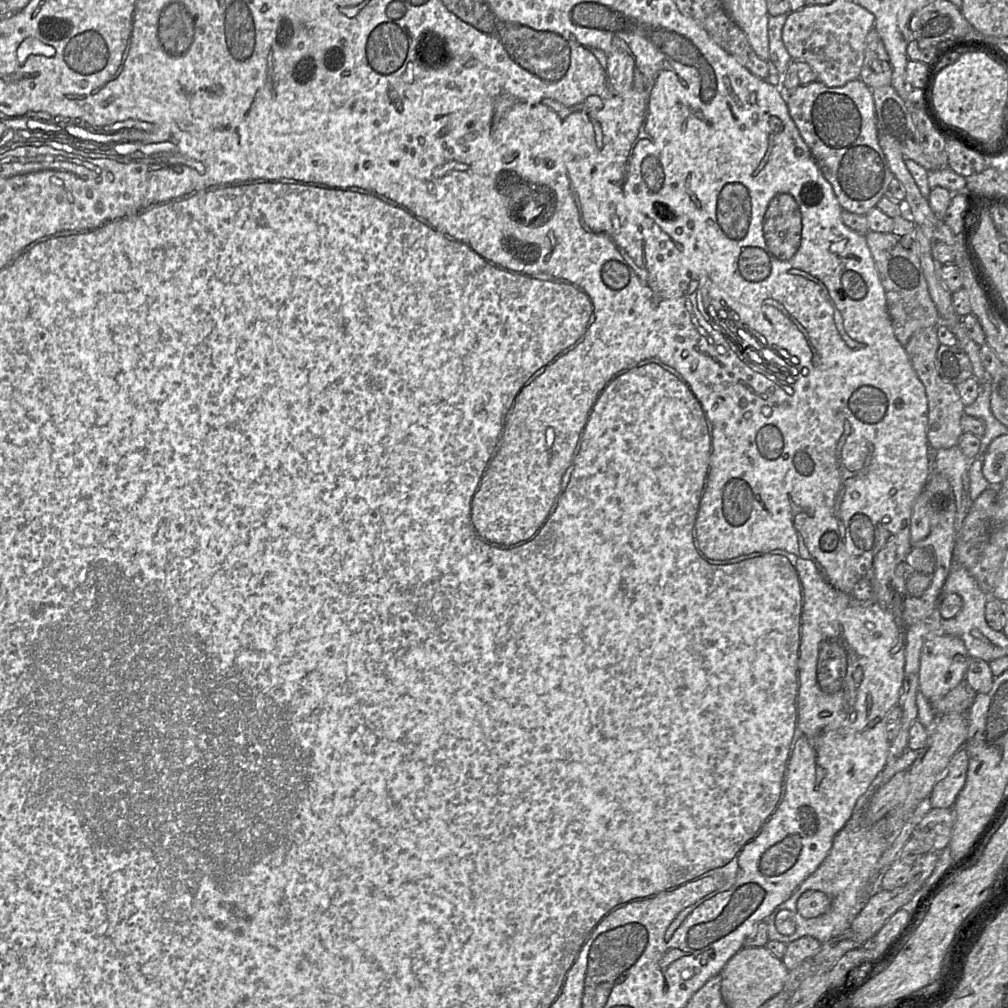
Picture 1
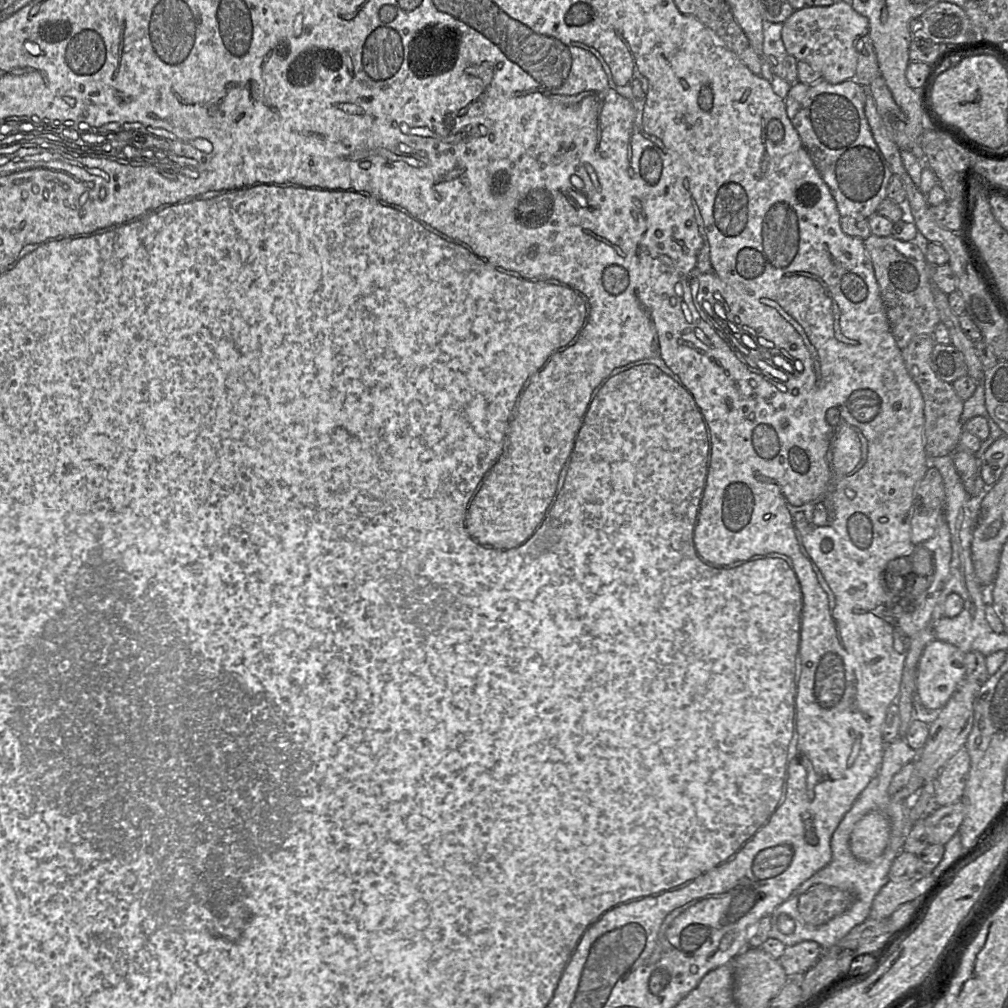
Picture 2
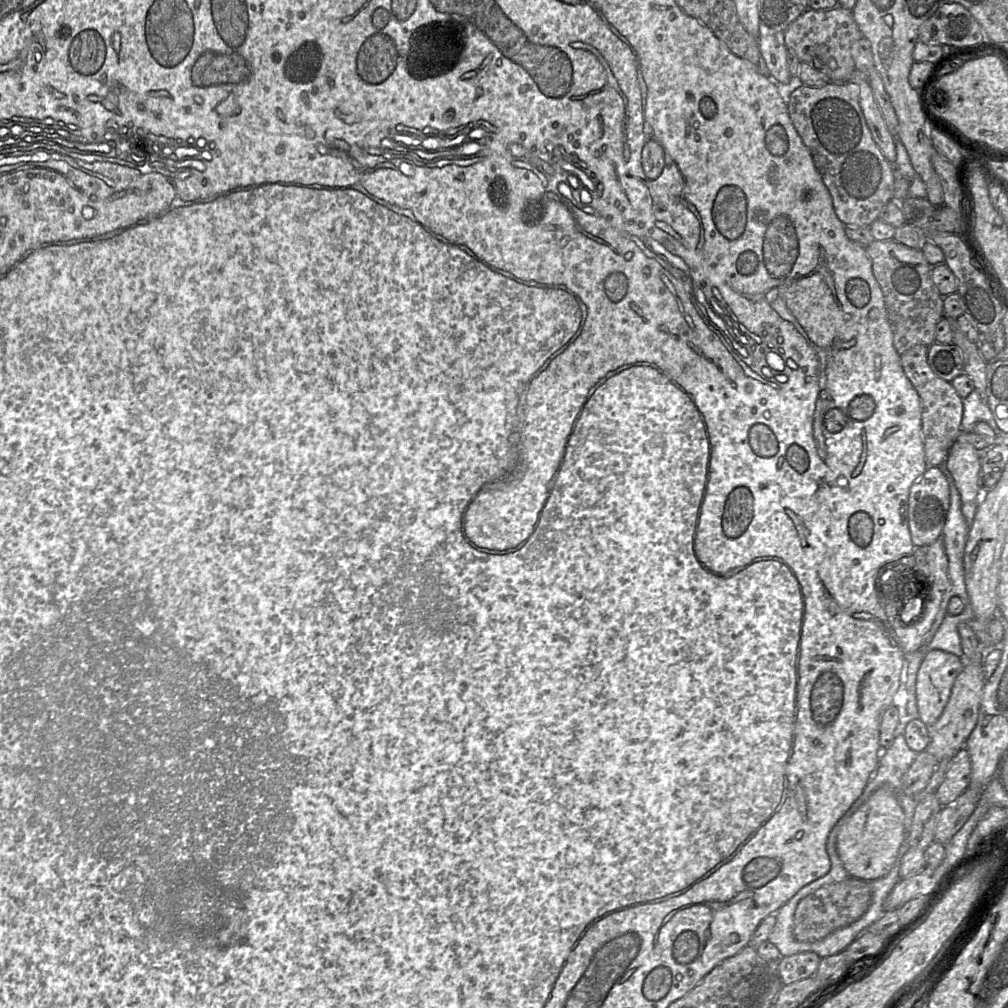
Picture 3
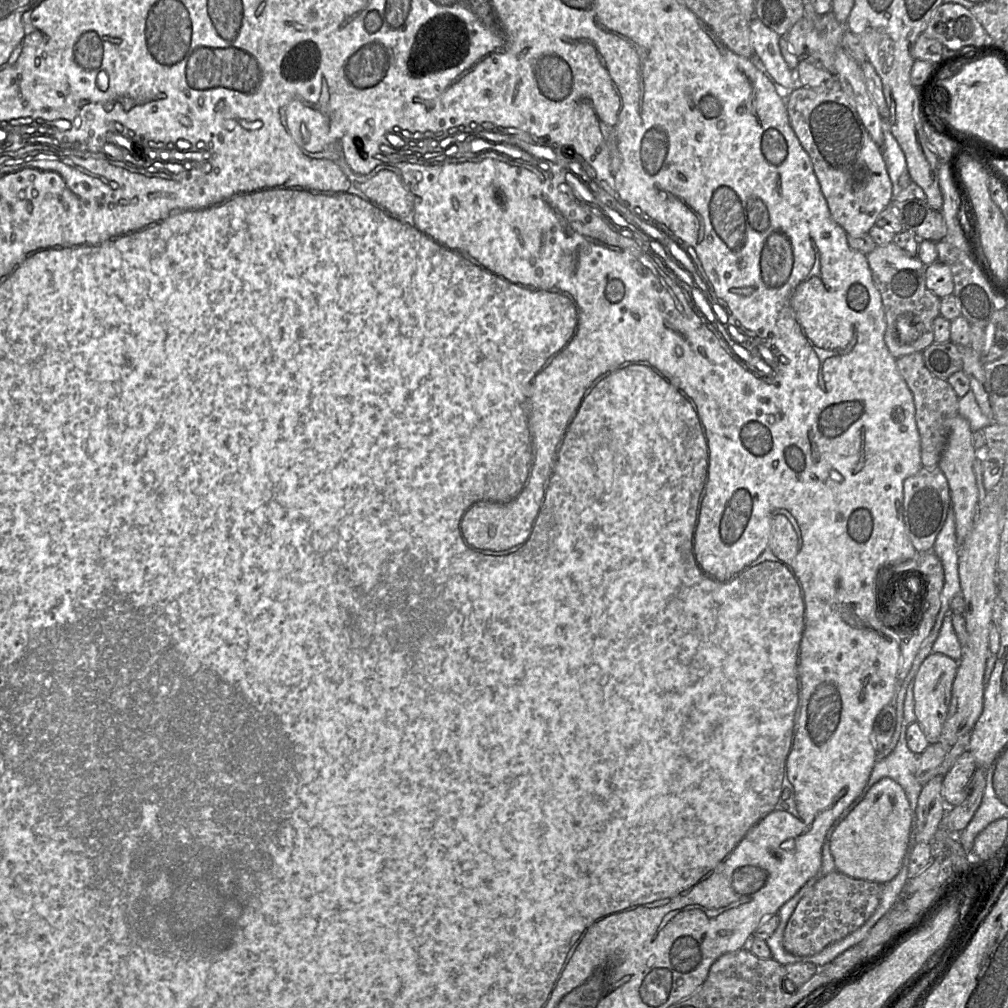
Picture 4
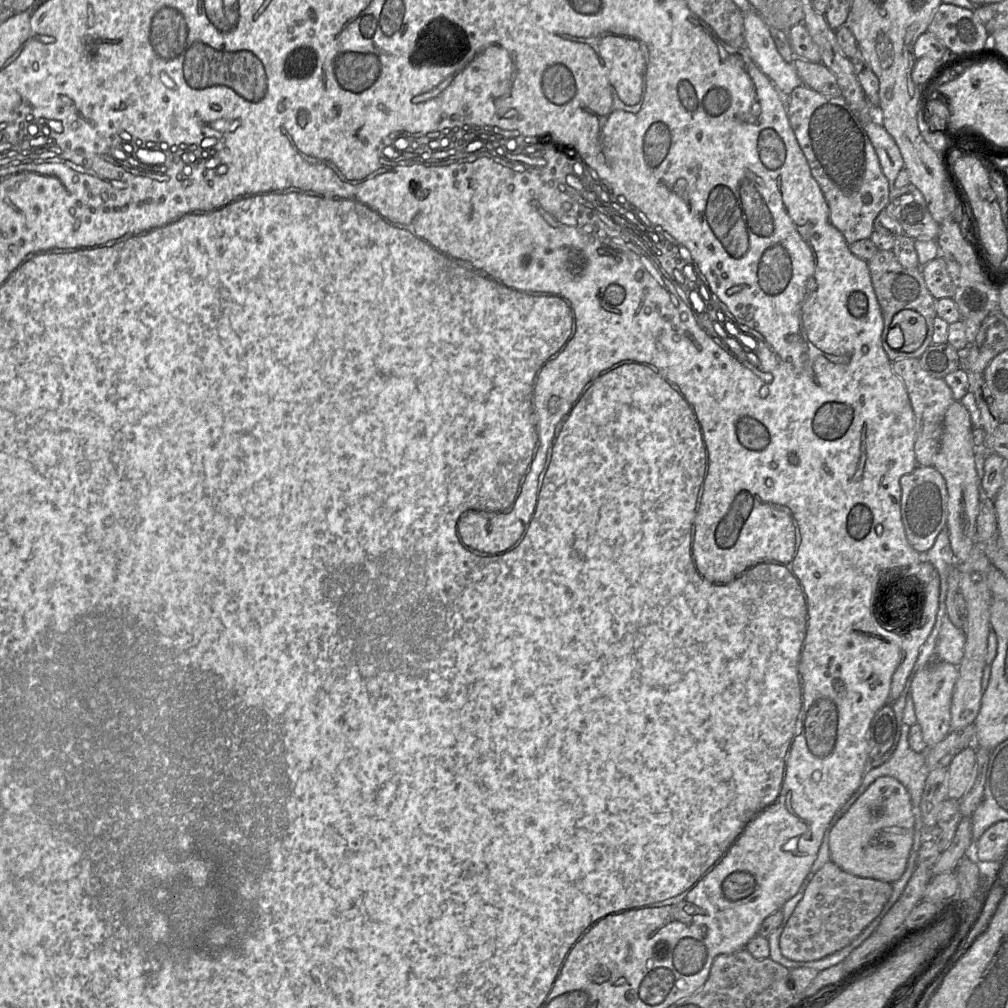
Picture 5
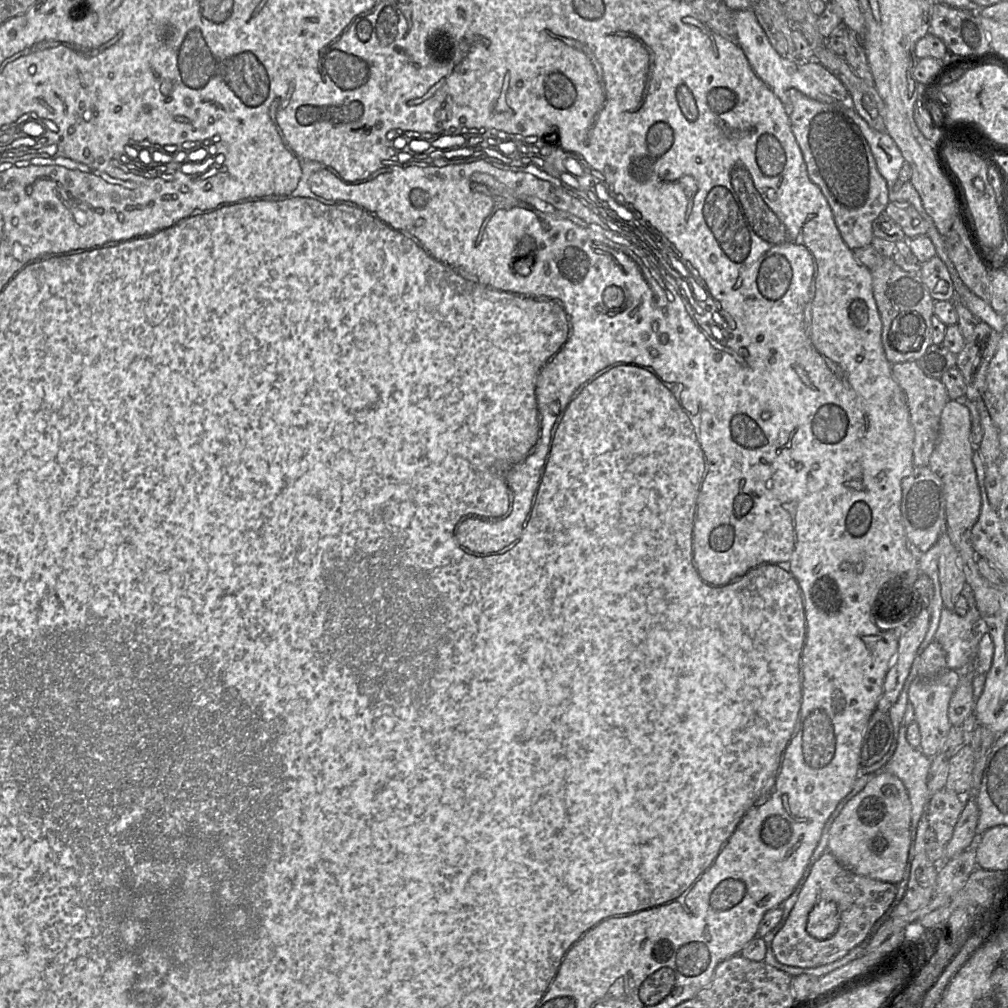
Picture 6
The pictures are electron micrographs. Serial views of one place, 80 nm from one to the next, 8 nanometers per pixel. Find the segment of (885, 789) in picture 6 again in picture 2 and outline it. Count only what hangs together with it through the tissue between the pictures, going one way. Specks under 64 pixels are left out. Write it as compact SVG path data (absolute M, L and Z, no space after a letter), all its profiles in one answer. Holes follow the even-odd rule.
M870 812L855 824L849 840L850 850L858 860L871 862L883 853L889 837L889 820L879 812Z

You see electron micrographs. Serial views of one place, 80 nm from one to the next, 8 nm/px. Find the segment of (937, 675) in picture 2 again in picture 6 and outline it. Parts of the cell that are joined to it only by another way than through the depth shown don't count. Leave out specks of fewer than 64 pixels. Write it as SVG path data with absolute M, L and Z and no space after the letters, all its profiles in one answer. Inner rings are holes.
M946 670L939 678L920 679L915 678L908 691L908 699L914 708L914 720L920 731L919 750L927 757L933 758L939 753L949 729L948 705L959 681L959 675L955 670Z

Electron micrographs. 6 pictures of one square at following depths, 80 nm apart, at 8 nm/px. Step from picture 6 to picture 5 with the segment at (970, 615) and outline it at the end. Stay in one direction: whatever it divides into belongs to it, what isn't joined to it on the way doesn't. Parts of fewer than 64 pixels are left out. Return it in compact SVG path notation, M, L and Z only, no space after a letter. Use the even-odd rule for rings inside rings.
M945 614L935 647L935 655L938 660L958 666L964 655L965 643L964 629L953 625L948 615Z

